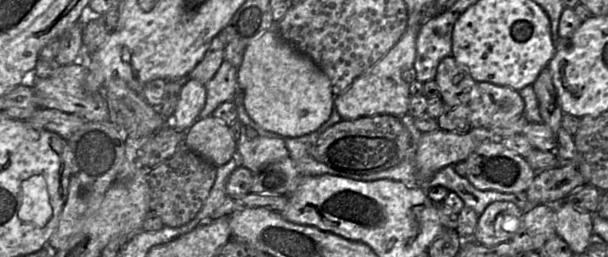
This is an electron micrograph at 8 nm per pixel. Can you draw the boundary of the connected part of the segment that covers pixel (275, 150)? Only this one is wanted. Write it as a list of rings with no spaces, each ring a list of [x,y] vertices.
[[[244,131],[241,132],[236,151],[241,155],[241,166],[251,172],[258,170],[265,163],[289,156],[284,139],[260,135],[250,139]]]

